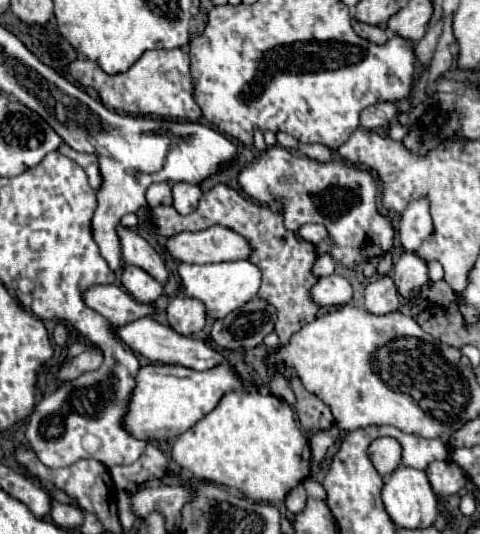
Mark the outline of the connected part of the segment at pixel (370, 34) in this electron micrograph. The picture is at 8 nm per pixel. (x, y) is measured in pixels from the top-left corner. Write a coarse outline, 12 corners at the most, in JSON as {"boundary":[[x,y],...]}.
{"boundary":[[353,19],[353,31],[371,43],[385,43],[387,29],[359,23]]}

